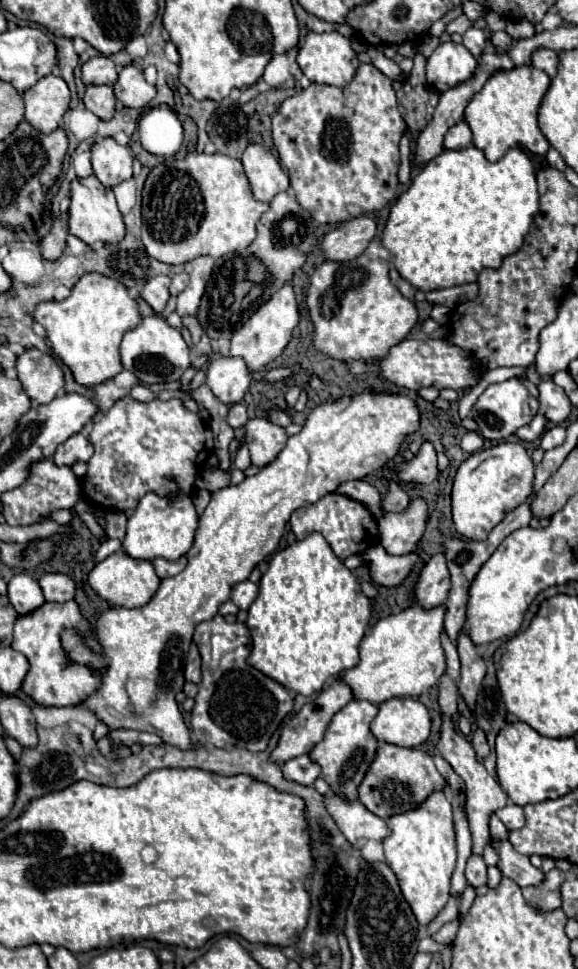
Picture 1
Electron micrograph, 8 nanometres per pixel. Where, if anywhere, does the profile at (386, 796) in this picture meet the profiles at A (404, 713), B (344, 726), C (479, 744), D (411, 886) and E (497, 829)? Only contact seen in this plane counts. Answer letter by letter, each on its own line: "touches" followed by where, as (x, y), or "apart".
A: touches (399, 746)
B: touches (366, 770)
C: apart
D: touches (416, 804)
E: apart

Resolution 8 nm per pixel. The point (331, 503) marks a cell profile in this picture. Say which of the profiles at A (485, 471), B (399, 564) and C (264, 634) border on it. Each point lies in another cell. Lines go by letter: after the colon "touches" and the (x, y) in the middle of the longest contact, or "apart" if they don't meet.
A: apart
B: touches (369, 547)
C: touches (326, 541)

